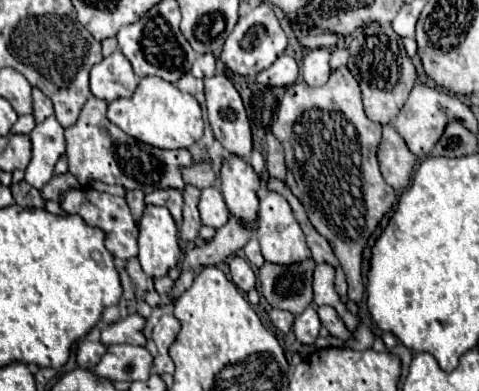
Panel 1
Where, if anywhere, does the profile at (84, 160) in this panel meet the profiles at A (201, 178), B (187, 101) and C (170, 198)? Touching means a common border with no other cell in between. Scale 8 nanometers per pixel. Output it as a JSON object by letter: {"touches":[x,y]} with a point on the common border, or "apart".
{"A":{"touches":[181,171]},"B":{"touches":[137,138]},"C":{"touches":[165,188]}}

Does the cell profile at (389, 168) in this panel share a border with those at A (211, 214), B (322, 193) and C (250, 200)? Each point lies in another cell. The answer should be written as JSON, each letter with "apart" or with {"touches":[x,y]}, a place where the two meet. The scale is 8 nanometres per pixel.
{"A":"apart","B":{"touches":[379,167]},"C":"apart"}

